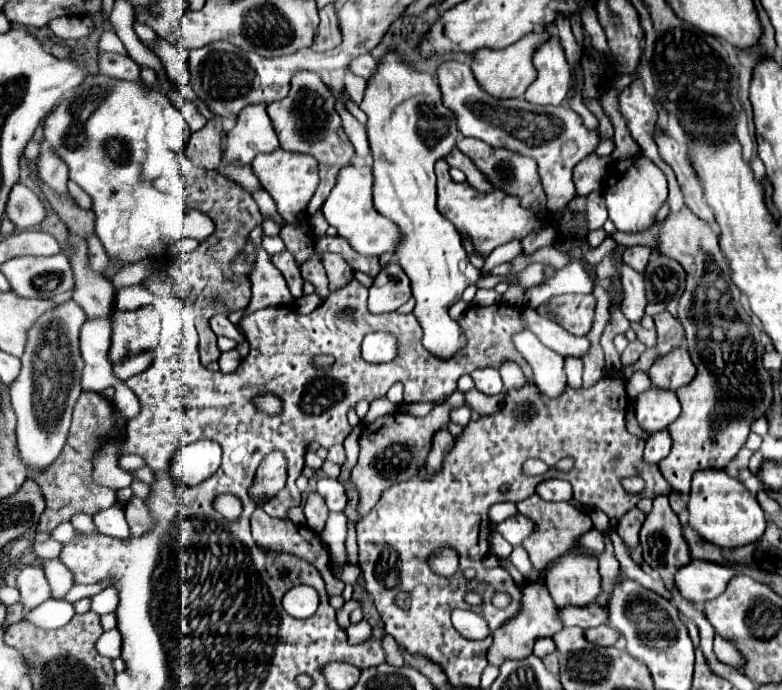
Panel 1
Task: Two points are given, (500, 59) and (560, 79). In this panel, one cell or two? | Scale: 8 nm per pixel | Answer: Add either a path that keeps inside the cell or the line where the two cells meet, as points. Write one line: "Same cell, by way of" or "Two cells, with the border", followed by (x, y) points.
Two cells, with the border (523, 97), (528, 86), (537, 78), (533, 55), (545, 41), (551, 38), (553, 33)

